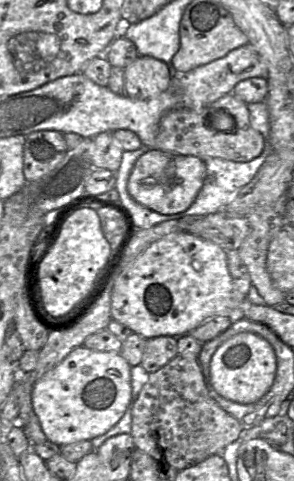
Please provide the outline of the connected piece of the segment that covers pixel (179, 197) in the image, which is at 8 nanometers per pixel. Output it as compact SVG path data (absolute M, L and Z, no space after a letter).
M146 148L137 159L128 178L127 190L140 205L163 215L186 211L201 190L207 171L198 157Z

